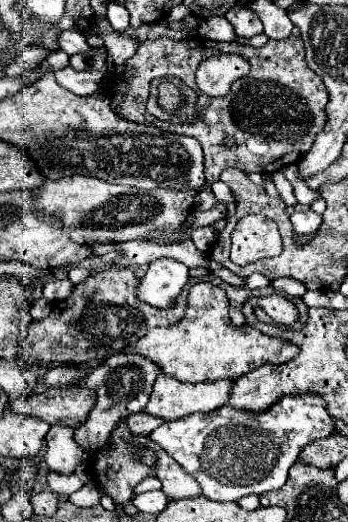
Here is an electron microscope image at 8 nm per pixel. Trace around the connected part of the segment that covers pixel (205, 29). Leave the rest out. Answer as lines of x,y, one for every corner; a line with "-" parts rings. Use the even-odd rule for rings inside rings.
224,16
206,18
200,24
200,36
210,38
210,40
222,40
222,42
236,42
236,38
238,38
232,24

